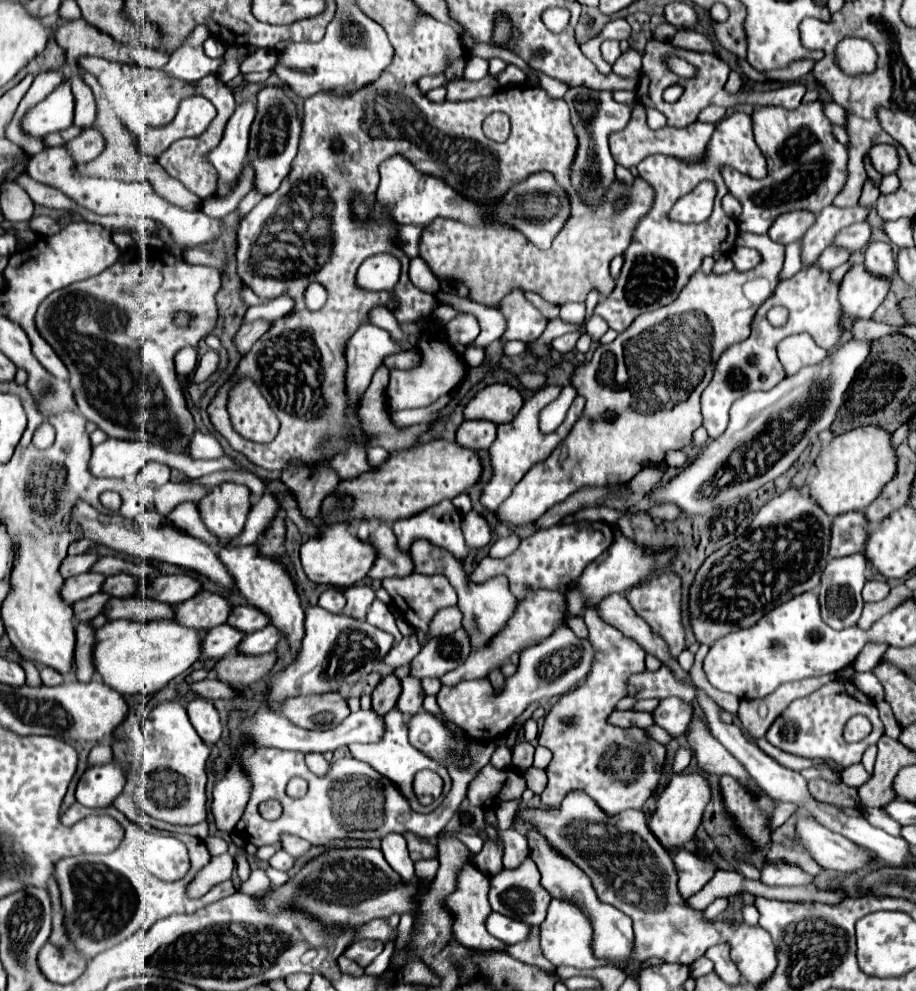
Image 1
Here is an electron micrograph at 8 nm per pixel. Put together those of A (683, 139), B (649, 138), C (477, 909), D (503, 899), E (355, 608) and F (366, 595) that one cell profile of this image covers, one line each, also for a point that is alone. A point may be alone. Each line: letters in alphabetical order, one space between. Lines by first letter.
A B
C
D
E F

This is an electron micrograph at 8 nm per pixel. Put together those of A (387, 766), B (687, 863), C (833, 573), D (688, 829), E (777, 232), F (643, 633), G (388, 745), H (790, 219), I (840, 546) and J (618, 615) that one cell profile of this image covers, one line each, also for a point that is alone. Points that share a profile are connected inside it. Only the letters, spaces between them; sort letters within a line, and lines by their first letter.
A G
B
C
D
E H
F J
I

